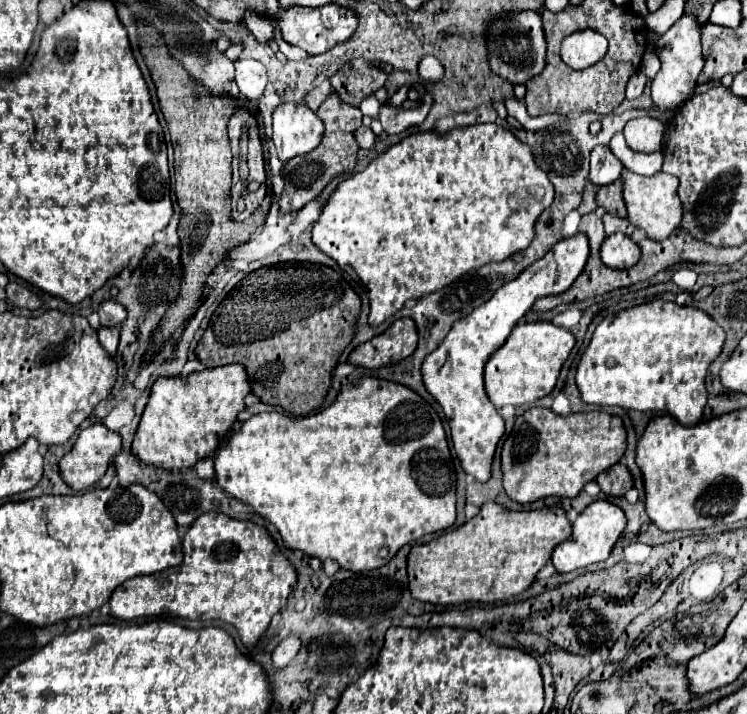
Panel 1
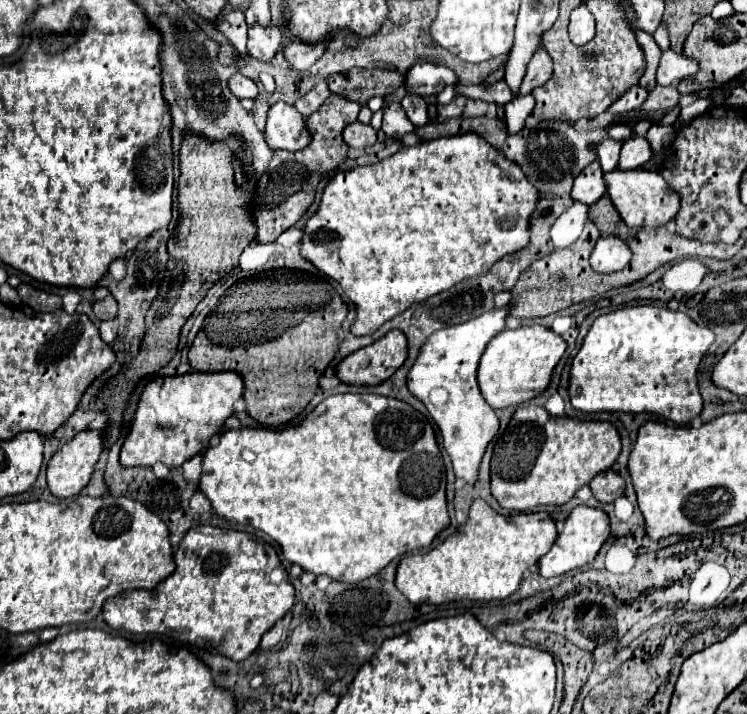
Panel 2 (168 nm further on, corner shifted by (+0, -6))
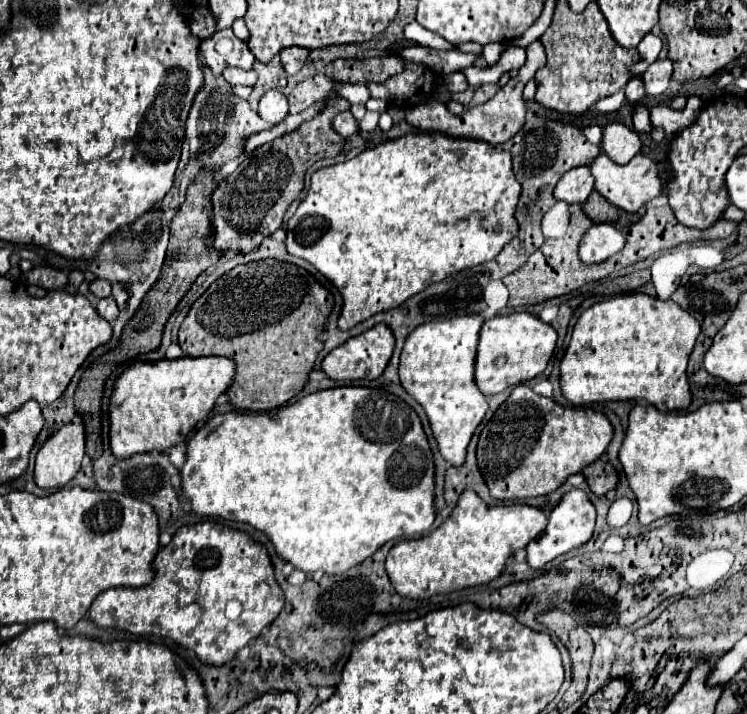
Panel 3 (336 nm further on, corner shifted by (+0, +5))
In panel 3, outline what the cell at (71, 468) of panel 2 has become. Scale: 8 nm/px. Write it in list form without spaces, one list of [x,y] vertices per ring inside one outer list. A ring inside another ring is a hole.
[[[71,421],[49,435],[35,457],[35,483],[43,489],[61,489],[81,467],[85,457],[83,423]]]

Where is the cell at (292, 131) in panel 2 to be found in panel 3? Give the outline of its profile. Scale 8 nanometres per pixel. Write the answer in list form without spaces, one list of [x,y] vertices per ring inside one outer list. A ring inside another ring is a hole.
[[[271,89],[259,99],[257,111],[261,119],[265,119],[271,125],[277,125],[287,117],[287,97],[279,89]]]

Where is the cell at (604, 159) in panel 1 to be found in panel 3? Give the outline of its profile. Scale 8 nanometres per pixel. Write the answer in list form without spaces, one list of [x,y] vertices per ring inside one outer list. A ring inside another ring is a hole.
[[[575,167],[567,175],[561,177],[559,185],[553,189],[553,197],[557,201],[565,201],[569,205],[583,203],[593,191],[593,177],[587,167]]]

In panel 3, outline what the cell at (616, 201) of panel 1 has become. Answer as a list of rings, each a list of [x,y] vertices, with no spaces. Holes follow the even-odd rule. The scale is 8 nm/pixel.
[[[595,191],[587,197],[581,209],[593,223],[613,223],[617,219],[617,207],[613,207],[605,197]]]

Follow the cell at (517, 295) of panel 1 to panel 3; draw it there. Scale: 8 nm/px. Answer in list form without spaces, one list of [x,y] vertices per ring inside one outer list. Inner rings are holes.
[[[461,315],[419,325],[407,335],[399,363],[401,387],[425,409],[439,453],[455,467],[463,465],[471,435],[489,409],[487,397],[473,381],[481,325],[483,317],[479,315]]]

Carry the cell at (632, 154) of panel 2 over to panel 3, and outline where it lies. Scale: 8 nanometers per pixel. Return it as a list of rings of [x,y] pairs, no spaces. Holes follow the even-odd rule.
[[[607,123],[603,127],[603,151],[611,161],[623,165],[641,151],[641,139],[621,123]]]

